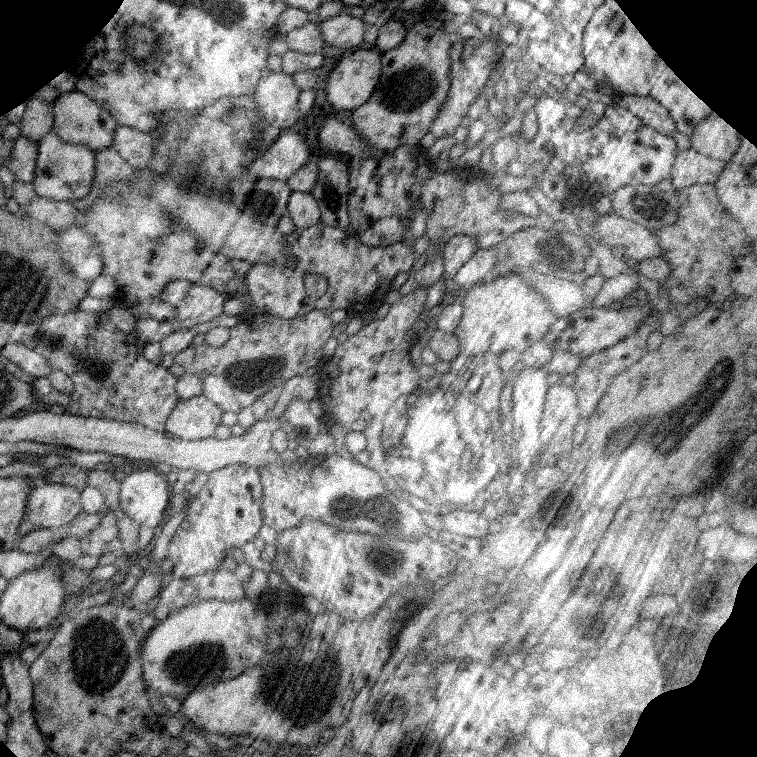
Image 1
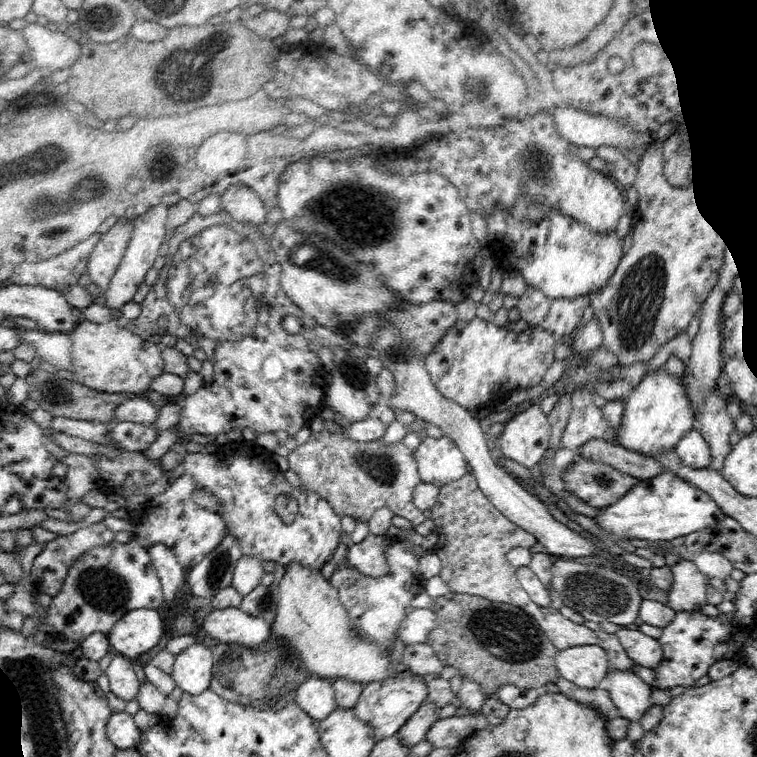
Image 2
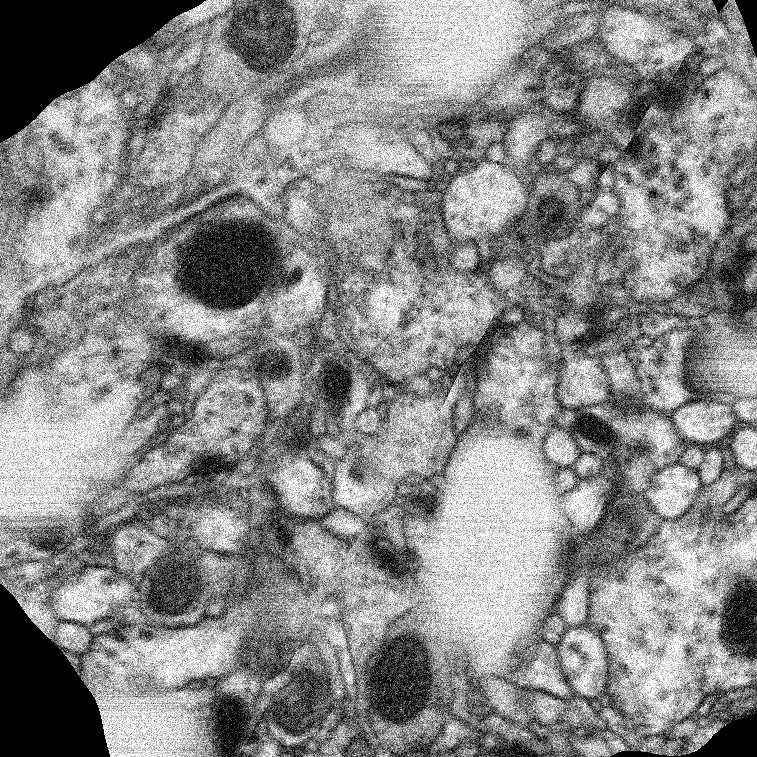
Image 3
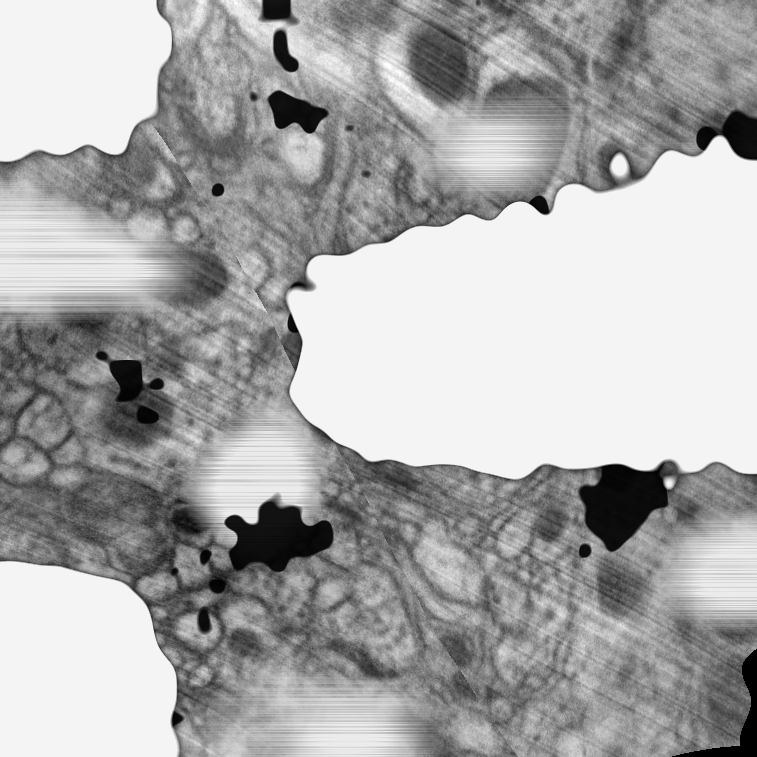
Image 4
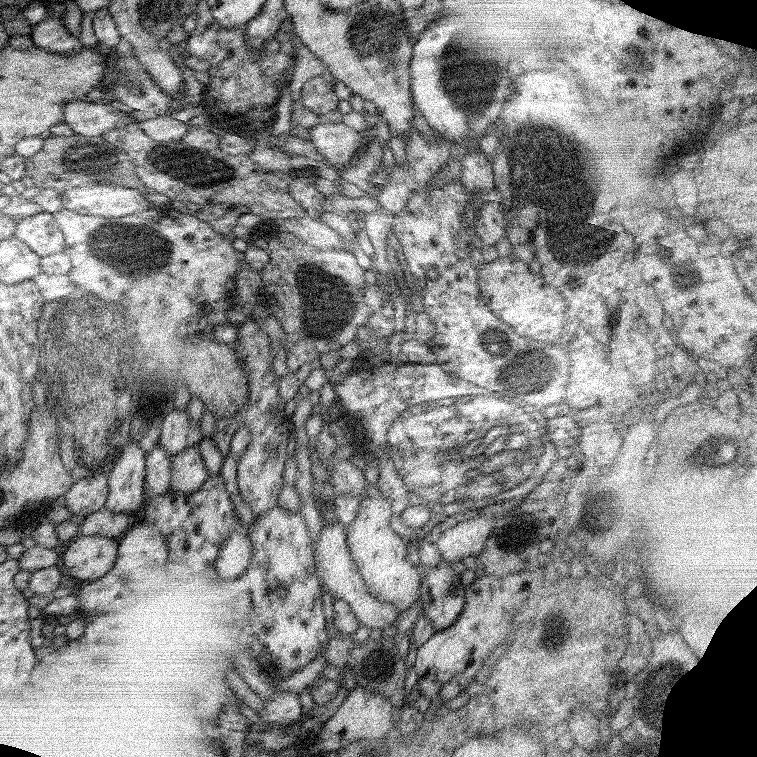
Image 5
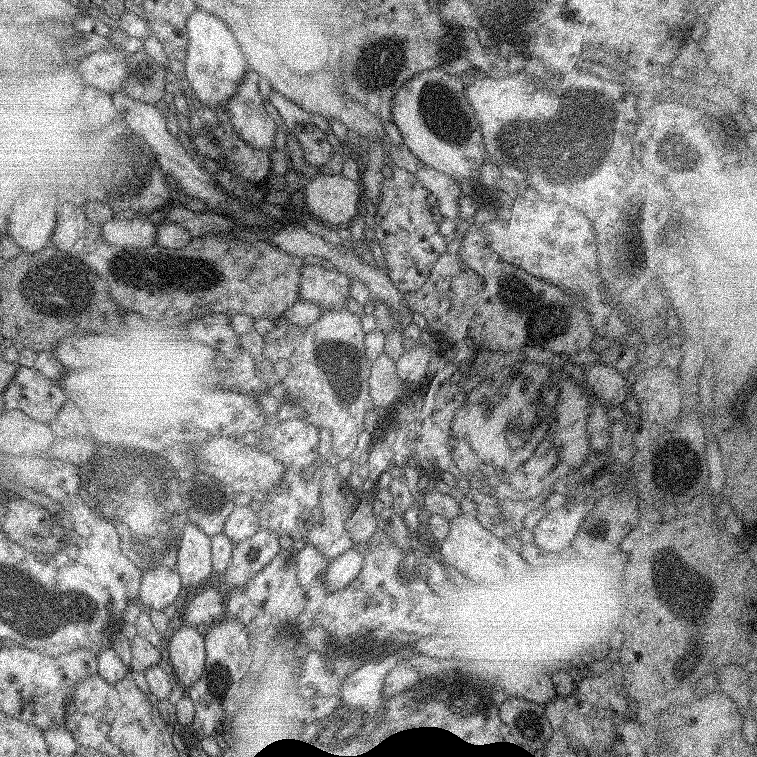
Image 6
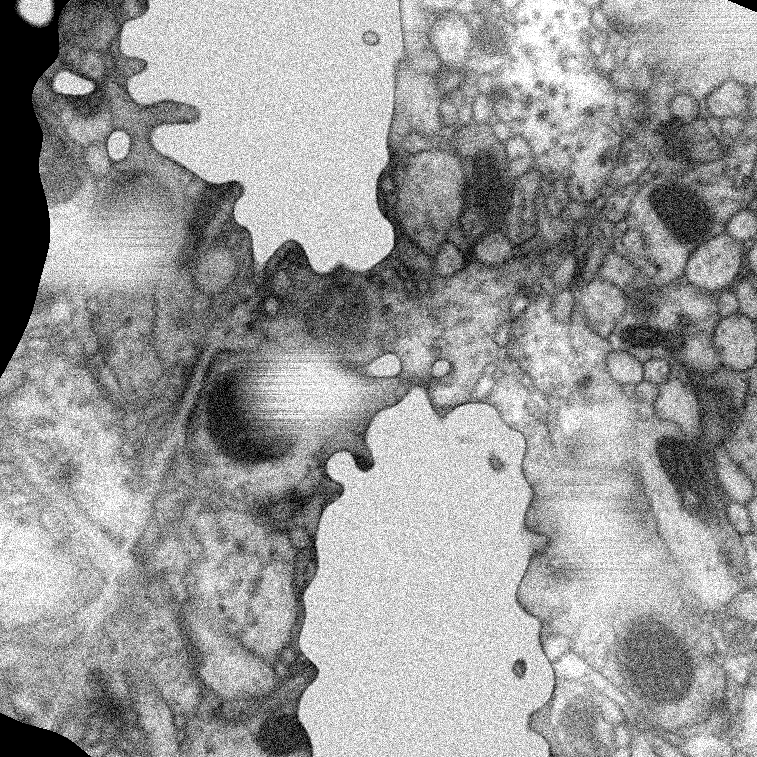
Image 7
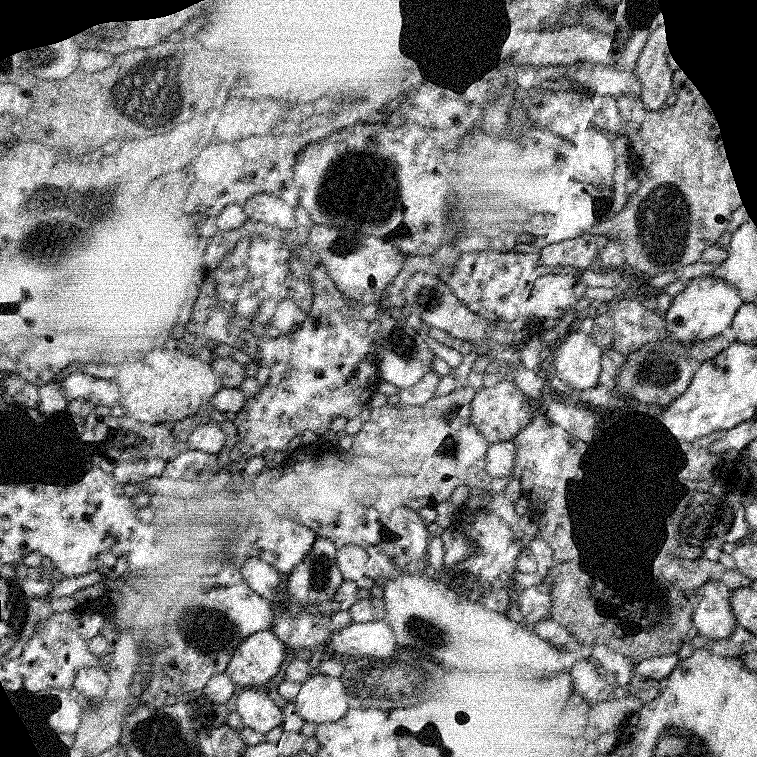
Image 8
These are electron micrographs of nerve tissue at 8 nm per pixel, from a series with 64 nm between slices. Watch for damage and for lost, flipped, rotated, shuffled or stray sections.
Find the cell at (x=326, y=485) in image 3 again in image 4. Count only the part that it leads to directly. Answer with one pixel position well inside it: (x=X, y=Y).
(x=278, y=253)

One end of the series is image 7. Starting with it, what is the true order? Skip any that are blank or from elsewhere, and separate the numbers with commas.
7, 3, 8, 2, 1, 6, 4, 5

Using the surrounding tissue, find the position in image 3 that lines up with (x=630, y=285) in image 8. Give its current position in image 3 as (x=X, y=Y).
(x=105, y=524)

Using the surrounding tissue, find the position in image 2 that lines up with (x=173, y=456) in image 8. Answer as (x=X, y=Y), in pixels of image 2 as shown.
(x=105, y=422)

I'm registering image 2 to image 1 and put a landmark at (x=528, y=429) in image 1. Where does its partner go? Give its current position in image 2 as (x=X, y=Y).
(x=136, y=260)

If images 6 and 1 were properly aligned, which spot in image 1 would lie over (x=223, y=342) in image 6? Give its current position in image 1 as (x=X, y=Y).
(x=156, y=328)

